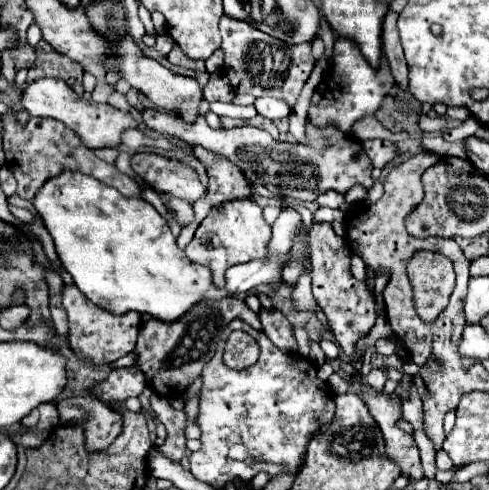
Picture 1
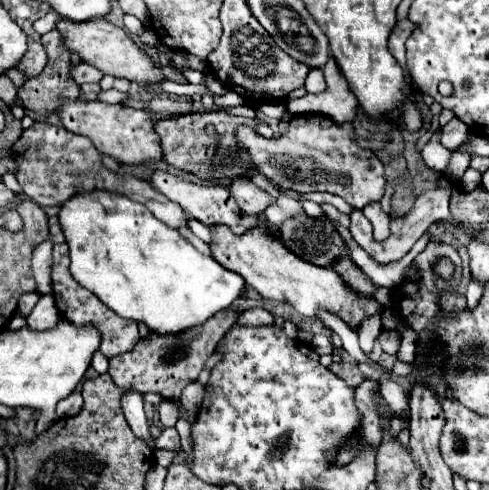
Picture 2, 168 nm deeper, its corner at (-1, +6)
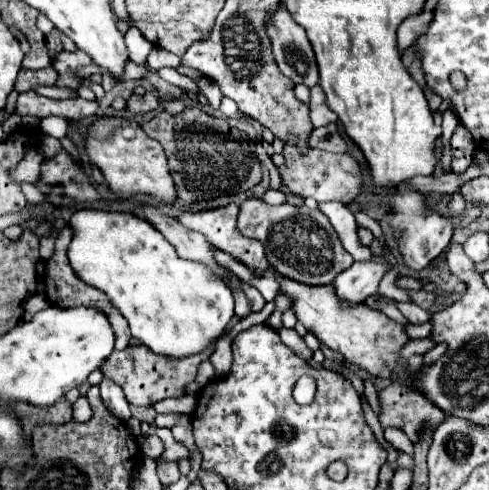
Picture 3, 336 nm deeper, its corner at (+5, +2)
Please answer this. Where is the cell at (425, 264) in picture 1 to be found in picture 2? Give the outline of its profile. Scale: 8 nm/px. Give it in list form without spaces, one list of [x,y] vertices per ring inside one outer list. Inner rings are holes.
[[[440,259],[434,267],[434,273],[446,281],[452,281],[454,279],[454,265],[450,259]]]

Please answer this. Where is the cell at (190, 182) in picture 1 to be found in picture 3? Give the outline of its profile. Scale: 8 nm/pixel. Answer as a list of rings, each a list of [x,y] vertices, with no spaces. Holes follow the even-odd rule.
[[[230,203],[230,205],[226,205],[226,207],[212,209],[212,211],[184,213],[184,215],[180,215],[180,223],[182,223],[186,229],[192,229],[192,231],[202,233],[216,249],[232,255],[234,259],[238,259],[240,263],[244,263],[256,277],[262,277],[262,275],[270,269],[270,265],[268,265],[268,261],[266,261],[266,255],[264,255],[264,249],[262,249],[262,245],[258,245],[258,241],[250,241],[248,237],[244,239],[242,233],[238,233],[236,217],[238,217],[238,205],[236,205],[236,203]]]

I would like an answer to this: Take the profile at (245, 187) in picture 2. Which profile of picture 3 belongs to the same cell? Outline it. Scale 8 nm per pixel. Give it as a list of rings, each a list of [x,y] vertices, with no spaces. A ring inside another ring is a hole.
[[[246,199],[240,205],[238,231],[244,237],[258,239],[264,245],[266,259],[278,275],[304,285],[330,285],[338,273],[354,263],[344,247],[340,251],[338,233],[330,225],[328,217],[318,209],[294,207],[288,203],[270,207],[260,199]]]

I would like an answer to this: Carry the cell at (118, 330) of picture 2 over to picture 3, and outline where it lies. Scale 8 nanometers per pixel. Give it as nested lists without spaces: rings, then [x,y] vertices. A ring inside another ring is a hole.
[[[64,227],[58,237],[56,237],[56,247],[54,247],[54,255],[46,261],[46,275],[44,275],[44,287],[46,287],[46,297],[52,305],[58,305],[58,307],[78,307],[78,305],[84,305],[84,307],[96,307],[100,311],[104,311],[112,323],[112,329],[116,333],[116,351],[122,351],[128,347],[128,341],[130,341],[130,329],[128,329],[128,321],[122,317],[122,313],[112,305],[112,301],[106,297],[106,293],[102,293],[100,289],[94,289],[92,285],[84,283],[80,277],[76,277],[70,261],[68,261],[68,245],[72,241],[72,227]]]

